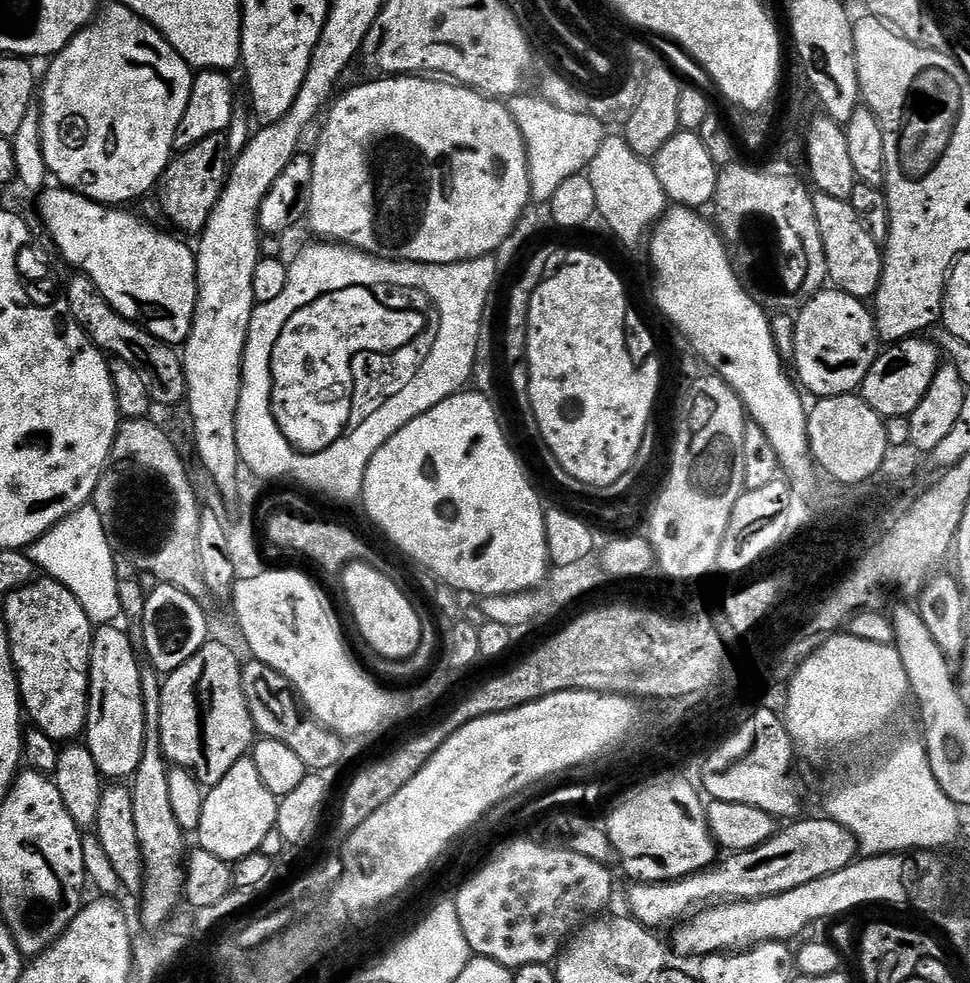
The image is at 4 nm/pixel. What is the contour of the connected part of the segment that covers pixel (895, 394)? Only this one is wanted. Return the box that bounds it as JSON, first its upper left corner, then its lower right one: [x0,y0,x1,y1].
[862,338,942,417]

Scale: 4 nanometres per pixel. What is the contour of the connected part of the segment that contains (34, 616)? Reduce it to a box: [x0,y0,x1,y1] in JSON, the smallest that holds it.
[2,578,94,742]

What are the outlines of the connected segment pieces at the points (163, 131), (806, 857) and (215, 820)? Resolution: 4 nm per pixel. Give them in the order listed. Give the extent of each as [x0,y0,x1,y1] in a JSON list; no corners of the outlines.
[[38,2,194,206],[627,818,857,929],[194,758,278,862]]

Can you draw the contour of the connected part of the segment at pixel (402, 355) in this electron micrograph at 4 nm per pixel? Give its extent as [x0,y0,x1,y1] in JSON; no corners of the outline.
[351,307,439,419]

